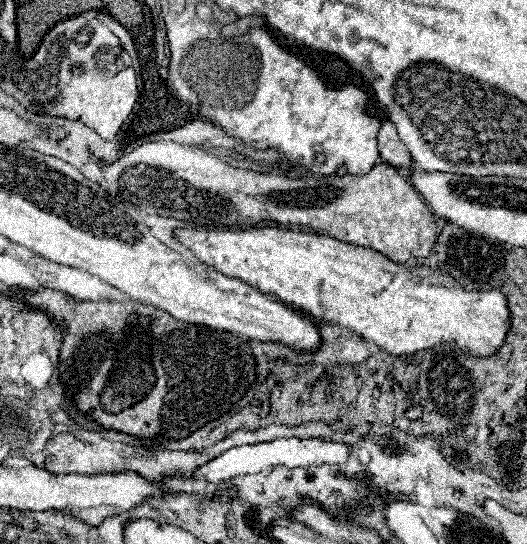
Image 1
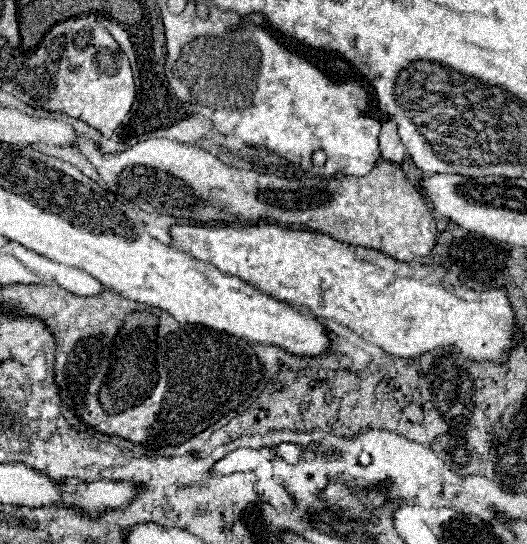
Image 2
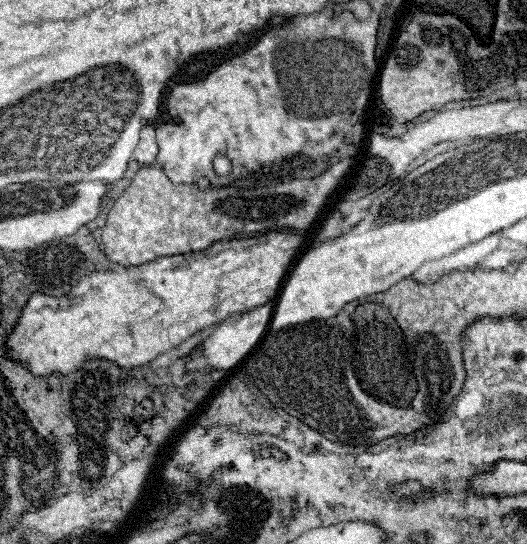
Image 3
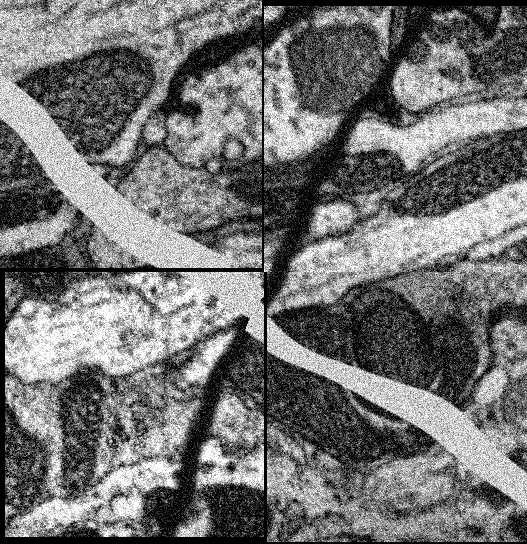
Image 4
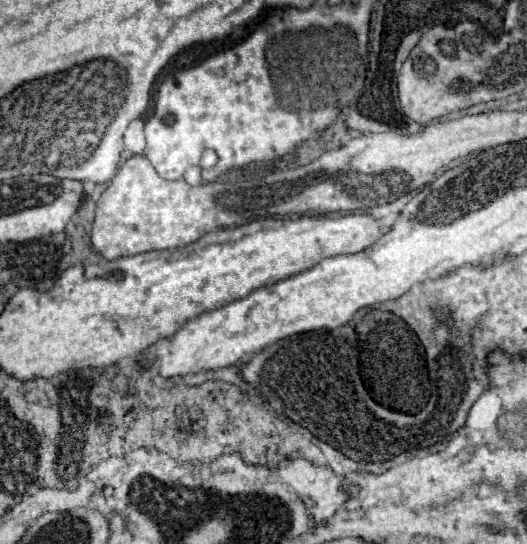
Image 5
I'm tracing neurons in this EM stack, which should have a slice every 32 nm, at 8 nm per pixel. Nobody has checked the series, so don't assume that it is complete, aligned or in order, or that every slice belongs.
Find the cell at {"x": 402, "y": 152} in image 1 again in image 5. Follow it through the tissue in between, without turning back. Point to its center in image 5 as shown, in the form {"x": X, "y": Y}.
{"x": 135, "y": 142}

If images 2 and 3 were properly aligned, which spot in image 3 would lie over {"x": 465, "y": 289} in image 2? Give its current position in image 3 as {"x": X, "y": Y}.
{"x": 72, "y": 295}

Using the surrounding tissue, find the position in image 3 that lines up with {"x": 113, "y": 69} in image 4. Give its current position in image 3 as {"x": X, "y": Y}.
{"x": 104, "y": 84}

